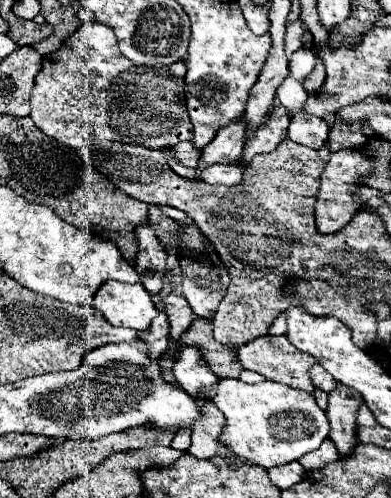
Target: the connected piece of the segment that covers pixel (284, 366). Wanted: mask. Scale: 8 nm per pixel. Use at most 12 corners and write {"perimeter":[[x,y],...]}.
{"perimeter":[[285,335],[237,351],[243,369],[307,393],[311,355]]}

